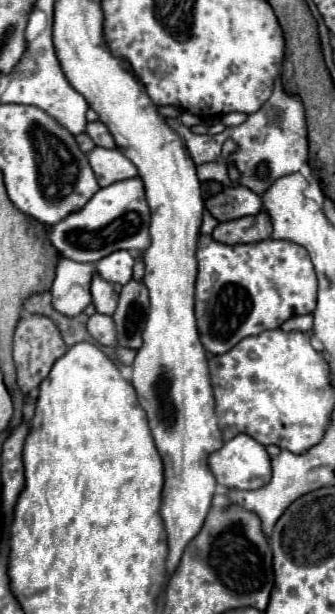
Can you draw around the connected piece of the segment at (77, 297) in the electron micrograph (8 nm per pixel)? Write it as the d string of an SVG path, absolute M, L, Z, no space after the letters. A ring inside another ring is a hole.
M61 259L55 281L51 285L51 305L65 317L79 315L91 303L89 281L93 275L91 263Z

